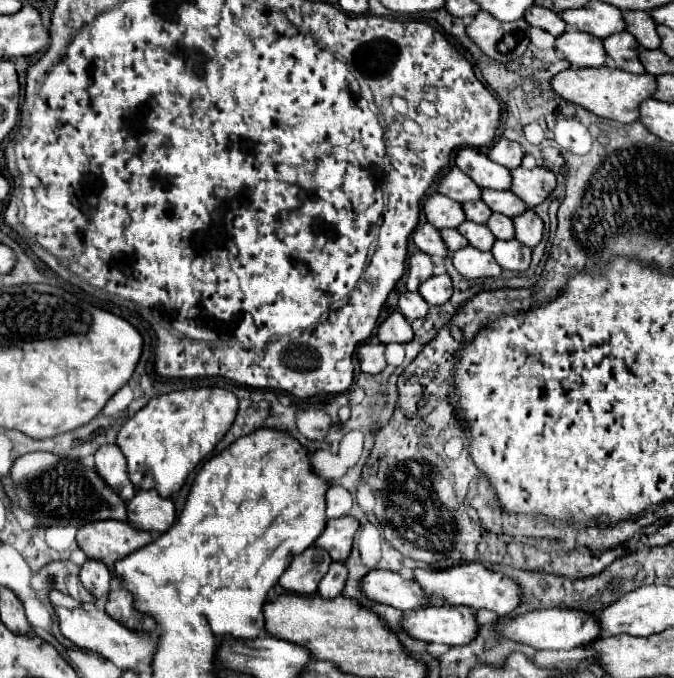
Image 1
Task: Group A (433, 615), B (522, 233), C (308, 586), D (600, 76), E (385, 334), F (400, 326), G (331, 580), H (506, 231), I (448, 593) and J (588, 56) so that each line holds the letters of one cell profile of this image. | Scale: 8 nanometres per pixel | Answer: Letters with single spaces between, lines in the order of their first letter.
A
B
C
D
E F
G
H
I
J

